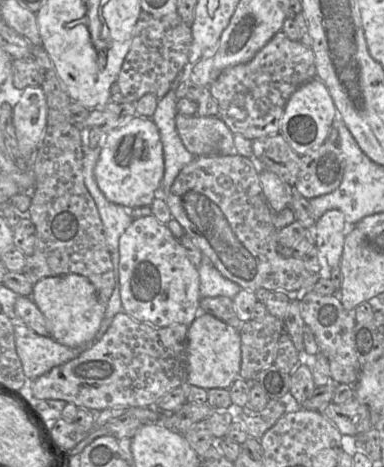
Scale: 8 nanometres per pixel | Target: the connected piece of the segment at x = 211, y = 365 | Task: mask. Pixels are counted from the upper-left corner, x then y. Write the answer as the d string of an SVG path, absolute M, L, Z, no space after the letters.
M200 311L188 326L186 344L187 378L189 385L206 389L230 389L241 367L241 339L238 327L211 314Z

